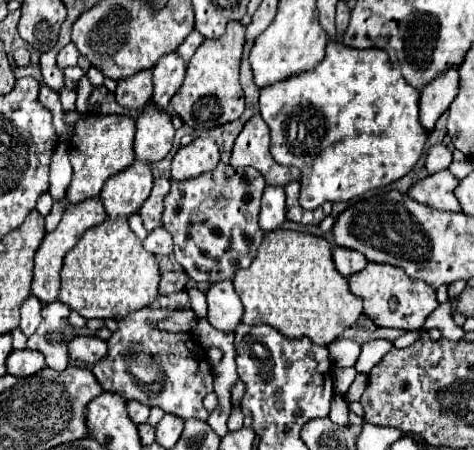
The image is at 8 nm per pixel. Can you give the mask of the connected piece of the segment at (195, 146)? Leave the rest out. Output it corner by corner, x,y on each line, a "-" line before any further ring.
195,137
187,147
181,147
171,161
173,179
197,177
205,171
215,169
219,163
219,147
209,137

